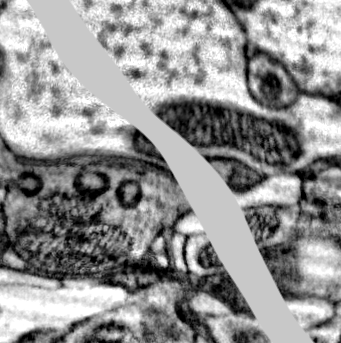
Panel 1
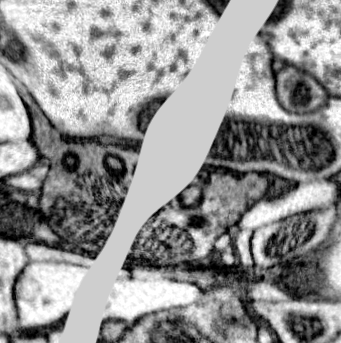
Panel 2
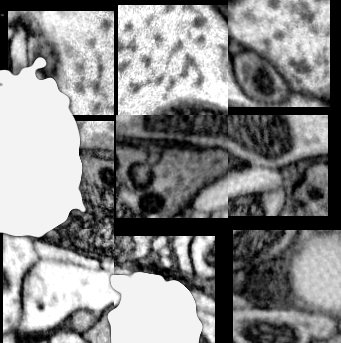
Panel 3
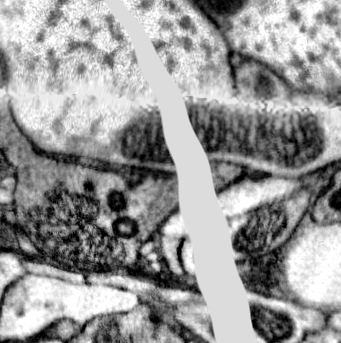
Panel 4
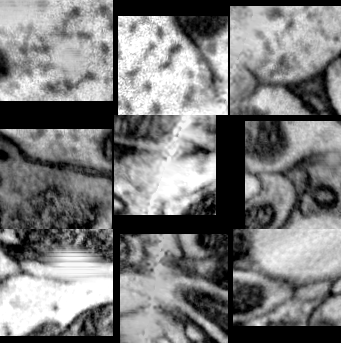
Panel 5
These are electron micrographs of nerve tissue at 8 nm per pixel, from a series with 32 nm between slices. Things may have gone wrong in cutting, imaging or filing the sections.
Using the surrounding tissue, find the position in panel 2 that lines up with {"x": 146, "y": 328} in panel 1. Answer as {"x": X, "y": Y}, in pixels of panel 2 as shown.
{"x": 214, "y": 324}

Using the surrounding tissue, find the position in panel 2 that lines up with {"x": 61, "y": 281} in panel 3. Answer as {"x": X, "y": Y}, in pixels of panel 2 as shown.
{"x": 58, "y": 281}

